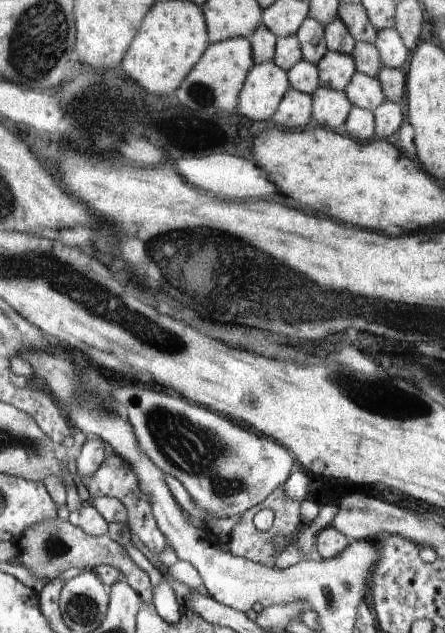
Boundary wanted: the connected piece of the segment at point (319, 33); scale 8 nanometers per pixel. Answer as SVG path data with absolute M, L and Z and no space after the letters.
M309 17L299 29L297 36L303 46L303 59L319 64L328 53L325 36L325 24L318 19Z

